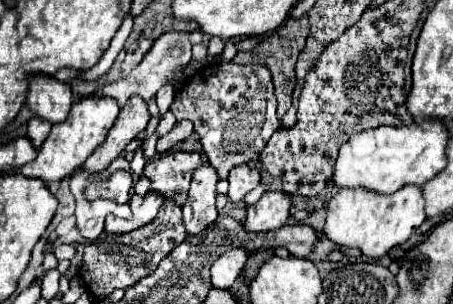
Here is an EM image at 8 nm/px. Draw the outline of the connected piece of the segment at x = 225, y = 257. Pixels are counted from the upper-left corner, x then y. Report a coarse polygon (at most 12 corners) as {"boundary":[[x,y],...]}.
{"boundary":[[231,248],[211,266],[211,284],[229,288],[243,272],[249,252]]}

